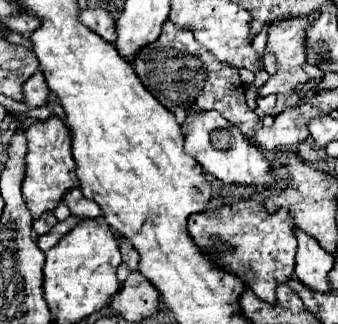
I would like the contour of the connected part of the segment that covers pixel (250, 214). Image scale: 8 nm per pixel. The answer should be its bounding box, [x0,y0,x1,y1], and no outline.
[188,196,296,304]

